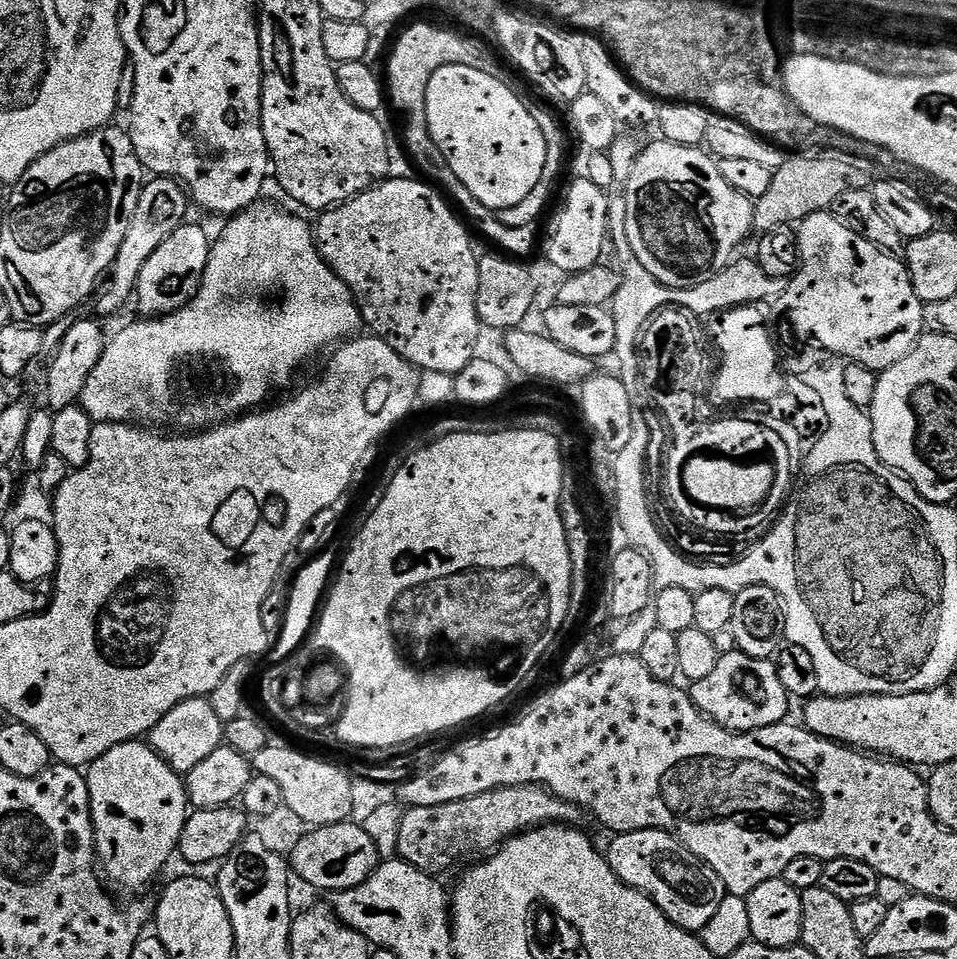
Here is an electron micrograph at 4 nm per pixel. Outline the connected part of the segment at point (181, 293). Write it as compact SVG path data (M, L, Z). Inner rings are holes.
M185 222L155 250L142 266L137 280L135 299L140 299L140 313L144 318L169 316L191 302L203 282L210 249L210 237L196 224Z

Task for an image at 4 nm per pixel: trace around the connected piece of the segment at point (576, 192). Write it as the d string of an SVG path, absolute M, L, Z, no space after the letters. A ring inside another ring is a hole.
M581 178L568 188L564 196L564 205L556 216L556 225L552 228L552 237L548 240L548 260L560 271L571 274L590 270L601 263L604 246L609 243L608 200L609 193L599 188L592 180Z

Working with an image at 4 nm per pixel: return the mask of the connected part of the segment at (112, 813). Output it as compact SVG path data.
M143 739L122 742L106 750L102 758L88 765L86 775L92 829L96 835L96 859L107 887L116 894L140 892L150 887L152 879L167 866L168 859L177 855L182 830L190 815L185 777L174 771Z

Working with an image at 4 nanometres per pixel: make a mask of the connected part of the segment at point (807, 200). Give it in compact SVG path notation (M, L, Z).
M824 152L821 156L796 156L785 159L782 167L772 173L770 190L755 201L753 229L763 234L776 228L799 225L810 214L831 209L842 194L855 188L871 189L872 168L860 156L848 152Z

